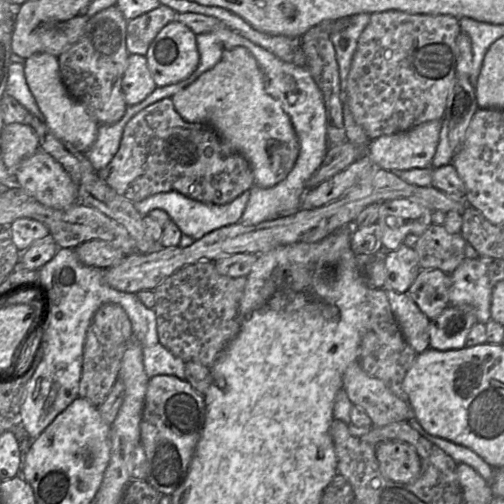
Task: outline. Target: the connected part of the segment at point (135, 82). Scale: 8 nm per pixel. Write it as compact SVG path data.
M129 54L122 78L122 91L127 106L142 102L156 88L145 55Z

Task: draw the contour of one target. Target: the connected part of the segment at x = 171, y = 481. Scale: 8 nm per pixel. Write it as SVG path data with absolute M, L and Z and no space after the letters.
M157 375L149 380L140 422L140 442L148 462L146 481L163 497L171 496L184 482L204 422L204 397L186 379Z

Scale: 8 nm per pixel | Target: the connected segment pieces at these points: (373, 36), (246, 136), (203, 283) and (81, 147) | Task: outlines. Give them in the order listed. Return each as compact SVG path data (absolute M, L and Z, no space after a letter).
M390 10L371 14L358 40L346 85L354 120L372 141L431 120L443 120L456 75L459 19Z
M237 47L225 51L212 69L171 99L185 121L210 126L230 150L248 161L255 185L275 186L294 168L300 145L292 122L278 100L268 93L263 72L247 49Z
M198 261L179 269L154 289L157 331L160 343L184 362L195 361L211 368L219 354L241 327L240 301L246 277L229 277L218 272L214 261Z
M49 53L33 54L24 61L24 74L48 128L62 141L71 144L78 151L86 153L97 138L99 124L64 85L60 75L58 57Z

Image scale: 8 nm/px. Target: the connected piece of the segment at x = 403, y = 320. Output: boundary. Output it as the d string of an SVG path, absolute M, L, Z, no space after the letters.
M385 290L392 313L406 342L420 354L429 347L429 319L409 297L408 293Z

